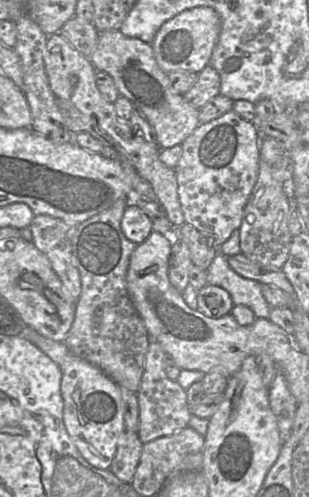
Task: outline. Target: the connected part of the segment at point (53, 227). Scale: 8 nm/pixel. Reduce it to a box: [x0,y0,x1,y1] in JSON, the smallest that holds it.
[29,215,81,303]

